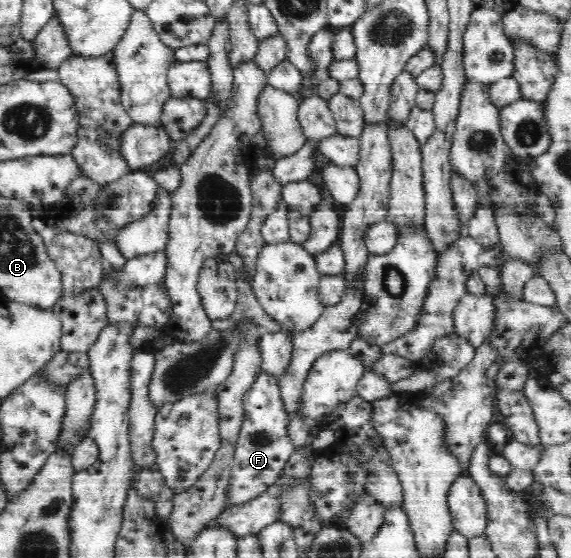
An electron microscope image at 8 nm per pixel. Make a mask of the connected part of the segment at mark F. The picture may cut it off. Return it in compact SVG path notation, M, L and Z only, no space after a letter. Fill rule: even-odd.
M261 370L252 387L244 394L243 404L245 416L233 457L227 507L242 505L268 491L268 487L274 485L282 475L295 450L287 436L289 418L281 398L279 379L274 374Z

